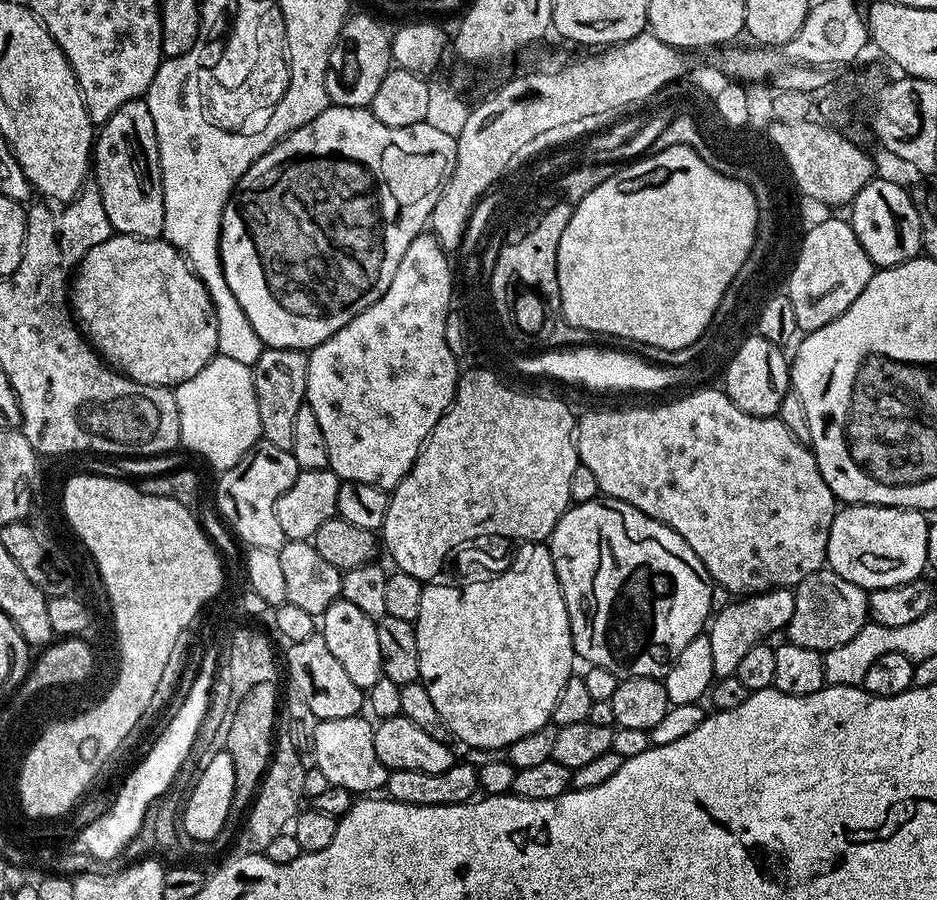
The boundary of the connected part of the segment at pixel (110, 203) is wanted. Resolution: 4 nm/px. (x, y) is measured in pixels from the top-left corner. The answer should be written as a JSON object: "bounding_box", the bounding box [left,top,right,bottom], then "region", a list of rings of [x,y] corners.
{"bounding_box":[94,99,164,240],"region":[[[147,99],[126,102],[105,124],[99,125],[94,140],[94,187],[100,191],[106,218],[122,236],[139,236],[141,240],[154,240],[164,235],[164,183],[158,150],[158,134],[150,114]]]}

